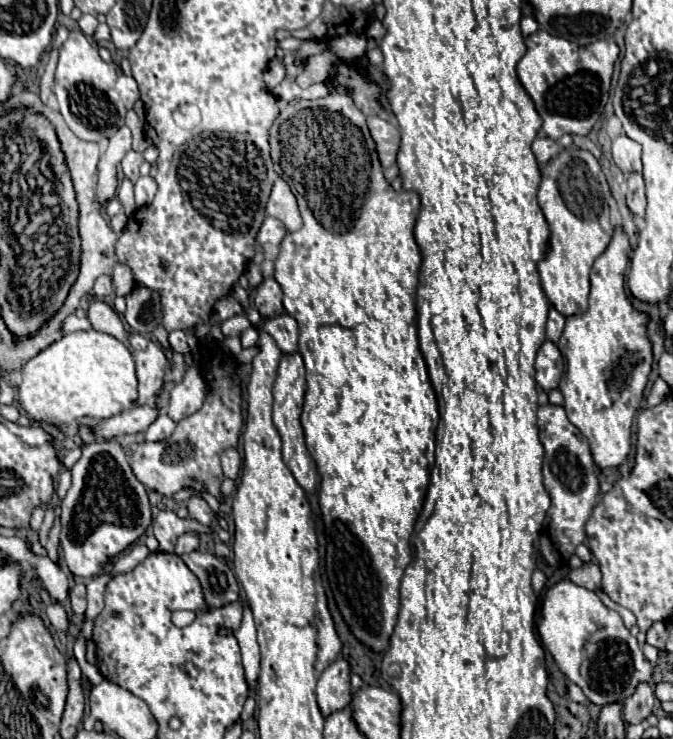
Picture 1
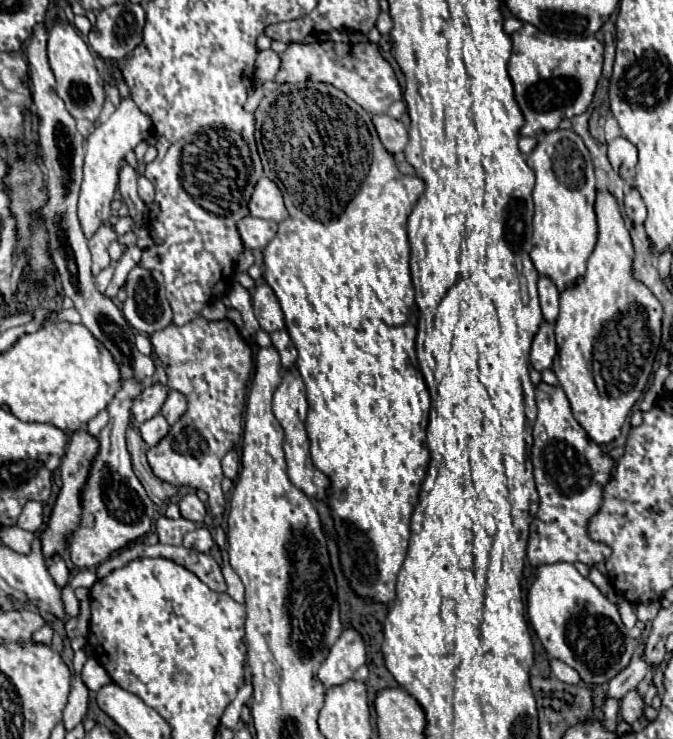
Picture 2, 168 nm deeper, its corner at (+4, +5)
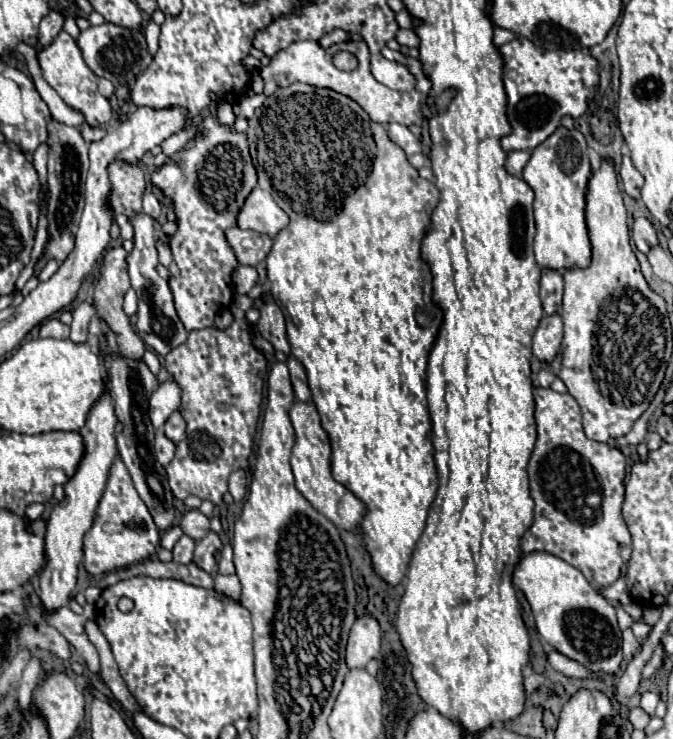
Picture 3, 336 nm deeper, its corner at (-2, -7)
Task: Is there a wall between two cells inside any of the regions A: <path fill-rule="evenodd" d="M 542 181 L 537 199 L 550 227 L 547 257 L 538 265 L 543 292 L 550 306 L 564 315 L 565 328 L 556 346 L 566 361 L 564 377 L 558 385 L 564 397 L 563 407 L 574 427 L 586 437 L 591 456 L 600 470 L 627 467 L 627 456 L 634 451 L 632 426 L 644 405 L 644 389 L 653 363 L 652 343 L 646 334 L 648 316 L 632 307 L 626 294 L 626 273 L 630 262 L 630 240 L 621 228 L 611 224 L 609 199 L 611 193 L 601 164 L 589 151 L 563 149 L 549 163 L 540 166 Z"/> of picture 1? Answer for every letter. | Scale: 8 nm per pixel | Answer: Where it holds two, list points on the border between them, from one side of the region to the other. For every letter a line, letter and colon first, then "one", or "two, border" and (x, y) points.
A: two, border (615, 229), (606, 248), (590, 268), (586, 310), (566, 318)

